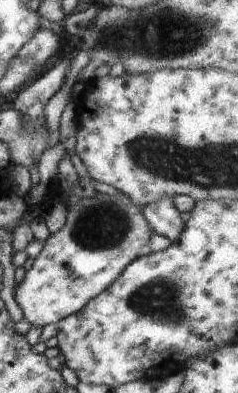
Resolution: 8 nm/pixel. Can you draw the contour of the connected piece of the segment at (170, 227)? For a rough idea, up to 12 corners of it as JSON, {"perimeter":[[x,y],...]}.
{"perimeter":[[171,197],[142,208],[152,231],[173,243],[184,230]]}

